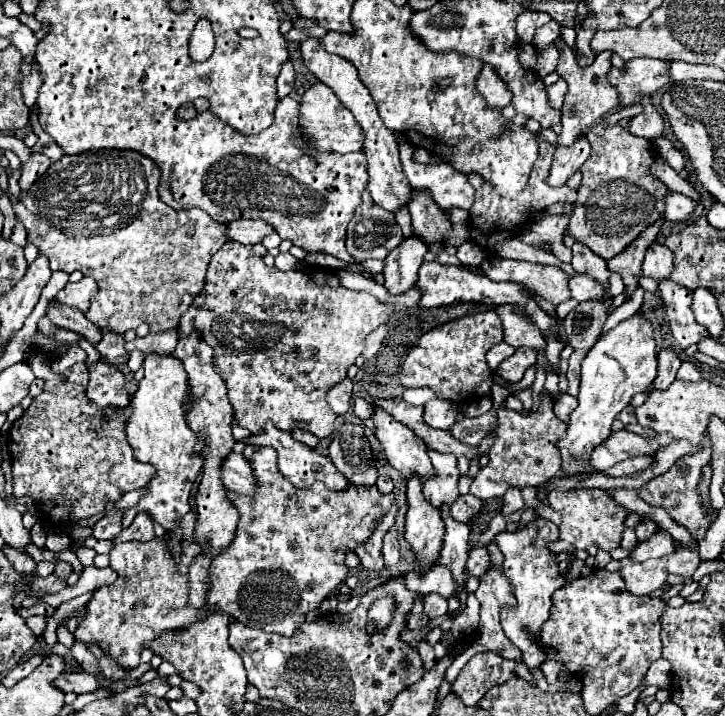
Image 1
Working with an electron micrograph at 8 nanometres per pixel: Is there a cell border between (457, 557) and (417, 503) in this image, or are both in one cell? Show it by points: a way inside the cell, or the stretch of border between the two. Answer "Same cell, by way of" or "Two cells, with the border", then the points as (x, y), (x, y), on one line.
Two cells, with the border (439, 558), (443, 538), (446, 532), (445, 523), (443, 522), (443, 518), (441, 518), (440, 508)

